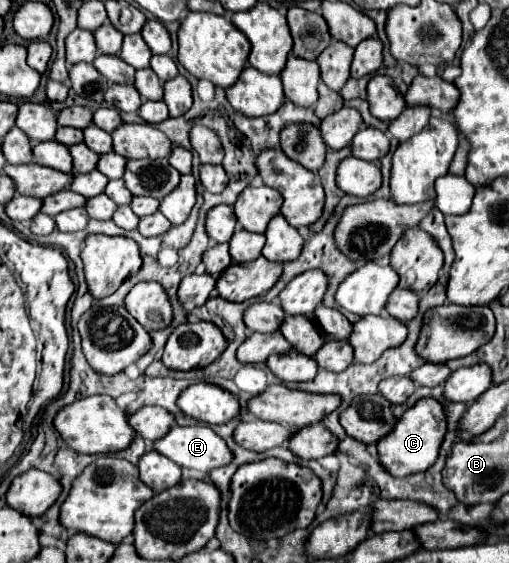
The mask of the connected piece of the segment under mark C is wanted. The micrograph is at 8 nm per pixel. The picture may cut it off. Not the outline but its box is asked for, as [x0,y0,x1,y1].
[378,398,448,476]

